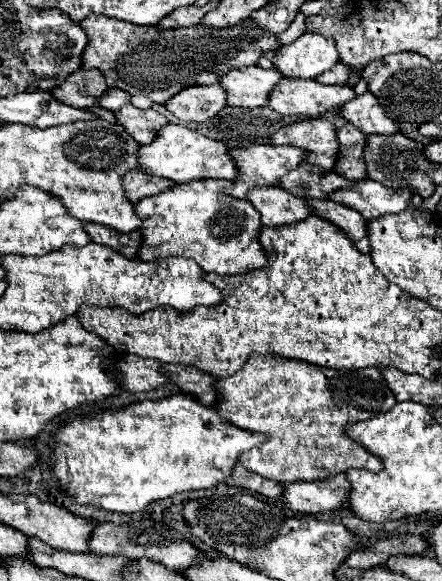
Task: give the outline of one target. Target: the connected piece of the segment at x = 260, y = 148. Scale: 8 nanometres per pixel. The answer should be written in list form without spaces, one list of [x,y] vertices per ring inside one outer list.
[[[249,145],[229,149],[235,167],[239,167],[239,177],[233,181],[231,195],[245,197],[249,189],[263,185],[277,185],[279,177],[287,175],[301,161],[305,161],[307,153],[295,145],[271,147],[271,145]]]

